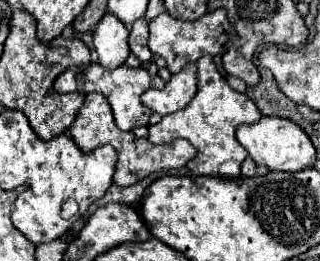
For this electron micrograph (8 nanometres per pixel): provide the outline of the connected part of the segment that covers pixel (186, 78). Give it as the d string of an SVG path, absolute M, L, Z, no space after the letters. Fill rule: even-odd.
M188 63L180 73L164 85L164 89L148 89L142 95L142 103L154 113L168 115L184 109L196 95L196 63Z

